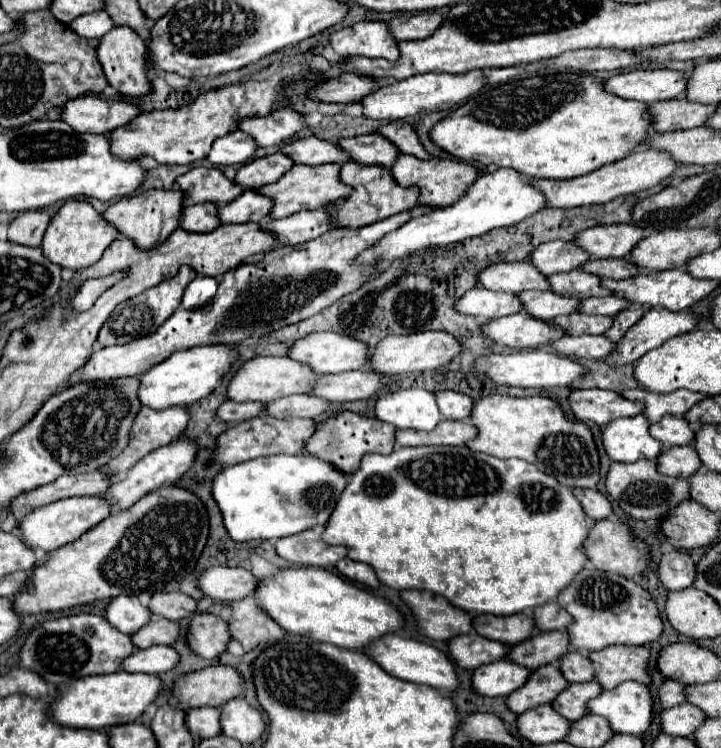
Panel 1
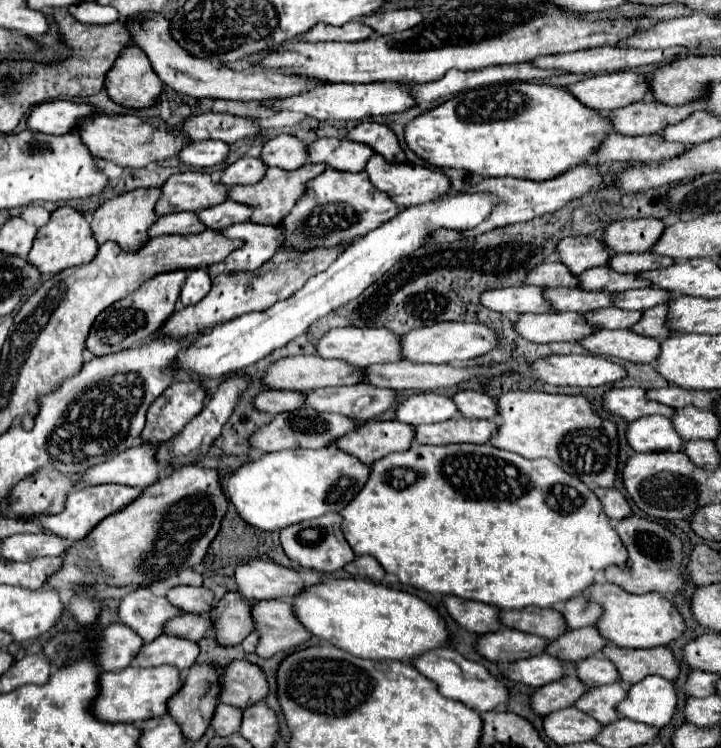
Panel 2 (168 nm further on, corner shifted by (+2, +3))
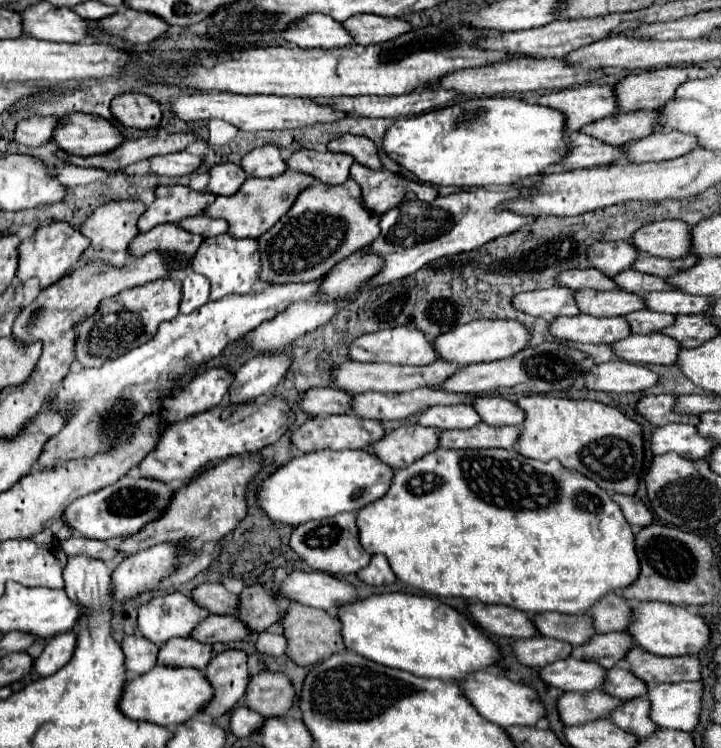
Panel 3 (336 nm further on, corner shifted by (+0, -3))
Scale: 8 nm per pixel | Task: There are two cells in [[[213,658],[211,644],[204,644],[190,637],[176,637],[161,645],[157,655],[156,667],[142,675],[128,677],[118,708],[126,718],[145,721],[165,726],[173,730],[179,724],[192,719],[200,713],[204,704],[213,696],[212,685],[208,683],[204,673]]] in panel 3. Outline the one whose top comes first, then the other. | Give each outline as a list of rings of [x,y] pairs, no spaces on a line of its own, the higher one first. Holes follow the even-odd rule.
[[[176,637],[161,645],[156,665],[195,668],[205,673],[212,658],[211,644],[200,643],[190,637]]]
[[[156,665],[146,674],[128,677],[118,701],[118,708],[126,718],[151,722],[173,730],[174,727],[200,713],[204,704],[207,704],[212,696],[212,685],[199,670]]]

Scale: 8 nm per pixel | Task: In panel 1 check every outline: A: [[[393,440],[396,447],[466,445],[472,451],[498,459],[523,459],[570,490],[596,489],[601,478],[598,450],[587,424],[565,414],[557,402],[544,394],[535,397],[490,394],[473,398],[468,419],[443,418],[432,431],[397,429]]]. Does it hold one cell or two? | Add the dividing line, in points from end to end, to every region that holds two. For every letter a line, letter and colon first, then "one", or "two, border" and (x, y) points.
A: two, border (469, 418), (476, 429), (476, 433), (464, 444)

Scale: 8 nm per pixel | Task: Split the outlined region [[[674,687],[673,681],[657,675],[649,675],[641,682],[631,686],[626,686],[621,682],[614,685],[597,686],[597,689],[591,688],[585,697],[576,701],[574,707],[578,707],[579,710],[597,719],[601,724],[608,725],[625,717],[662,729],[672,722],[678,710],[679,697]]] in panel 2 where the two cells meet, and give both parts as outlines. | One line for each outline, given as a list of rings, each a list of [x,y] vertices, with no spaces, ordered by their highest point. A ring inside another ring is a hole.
[[[649,675],[628,686],[627,698],[617,707],[621,717],[664,728],[672,722],[678,710],[678,692],[674,682]]]
[[[625,683],[614,685],[597,686],[597,689],[589,689],[585,697],[576,701],[574,707],[589,714],[592,718],[608,725],[621,718],[617,707],[627,698],[628,686]]]

